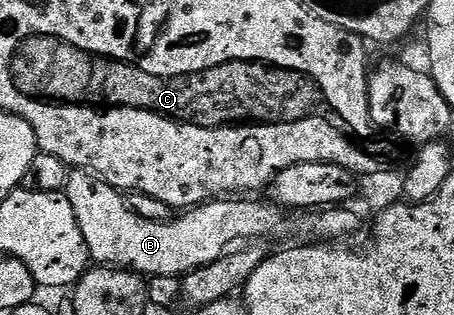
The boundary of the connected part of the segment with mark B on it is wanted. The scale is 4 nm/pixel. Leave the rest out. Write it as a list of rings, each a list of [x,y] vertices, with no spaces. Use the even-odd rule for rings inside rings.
[[[84,170],[70,171],[64,193],[71,202],[71,210],[75,210],[79,230],[83,230],[83,242],[87,242],[90,261],[101,266],[123,268],[146,278],[180,278],[215,262],[238,242],[261,242],[264,236],[285,236],[293,228],[286,209],[272,202],[264,204],[261,200],[253,200],[257,198],[214,198],[174,215],[170,221],[151,222],[139,218],[118,189]]]

